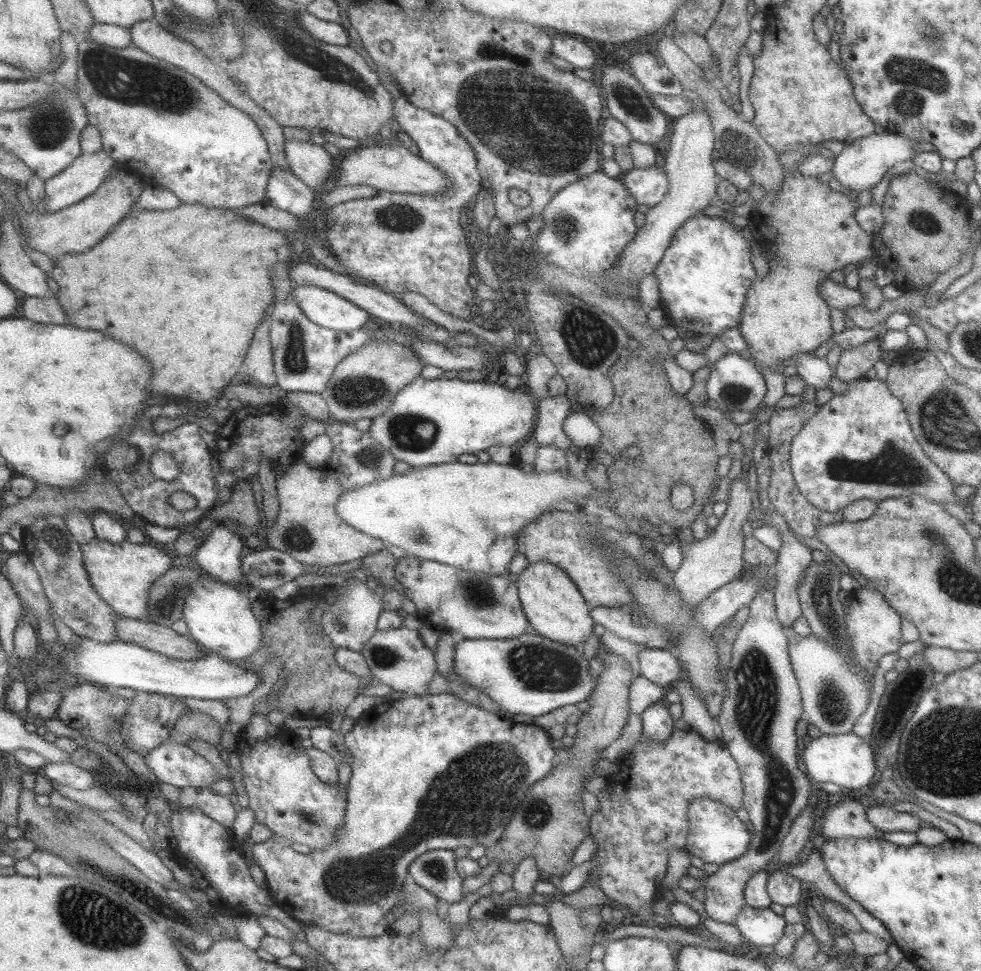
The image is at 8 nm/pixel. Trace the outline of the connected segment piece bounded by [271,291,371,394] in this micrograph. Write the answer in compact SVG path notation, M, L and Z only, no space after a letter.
M292 291L284 301L273 305L271 340L274 348L274 367L278 376L278 385L285 390L295 392L326 391L337 365L357 349L371 342L369 334L363 330L351 333L338 332L315 324L294 298Z

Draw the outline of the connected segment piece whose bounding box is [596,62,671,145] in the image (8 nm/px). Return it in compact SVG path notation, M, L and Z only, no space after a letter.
M598 62L596 68L599 72L597 84L602 87L603 94L605 94L608 116L622 122L628 128L633 140L650 145L659 142L665 136L667 125L671 124L671 120L653 104L649 93L638 80L625 68L616 66L615 63L601 64Z

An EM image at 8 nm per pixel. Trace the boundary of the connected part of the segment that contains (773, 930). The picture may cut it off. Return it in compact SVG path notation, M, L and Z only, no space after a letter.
M746 904L734 924L754 950L766 952L782 937L786 922L769 907L755 908Z

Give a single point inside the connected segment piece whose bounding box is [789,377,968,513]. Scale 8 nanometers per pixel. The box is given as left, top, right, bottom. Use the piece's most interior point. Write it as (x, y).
(859, 444)

